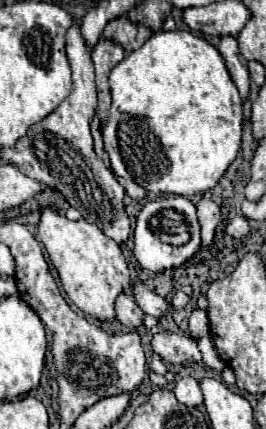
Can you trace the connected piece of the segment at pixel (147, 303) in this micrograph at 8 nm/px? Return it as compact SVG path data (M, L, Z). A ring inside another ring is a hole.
M136 282L132 286L132 294L134 294L134 300L138 302L138 306L142 308L144 314L158 318L166 312L168 302L162 296L158 296L154 290L150 290L144 282Z

